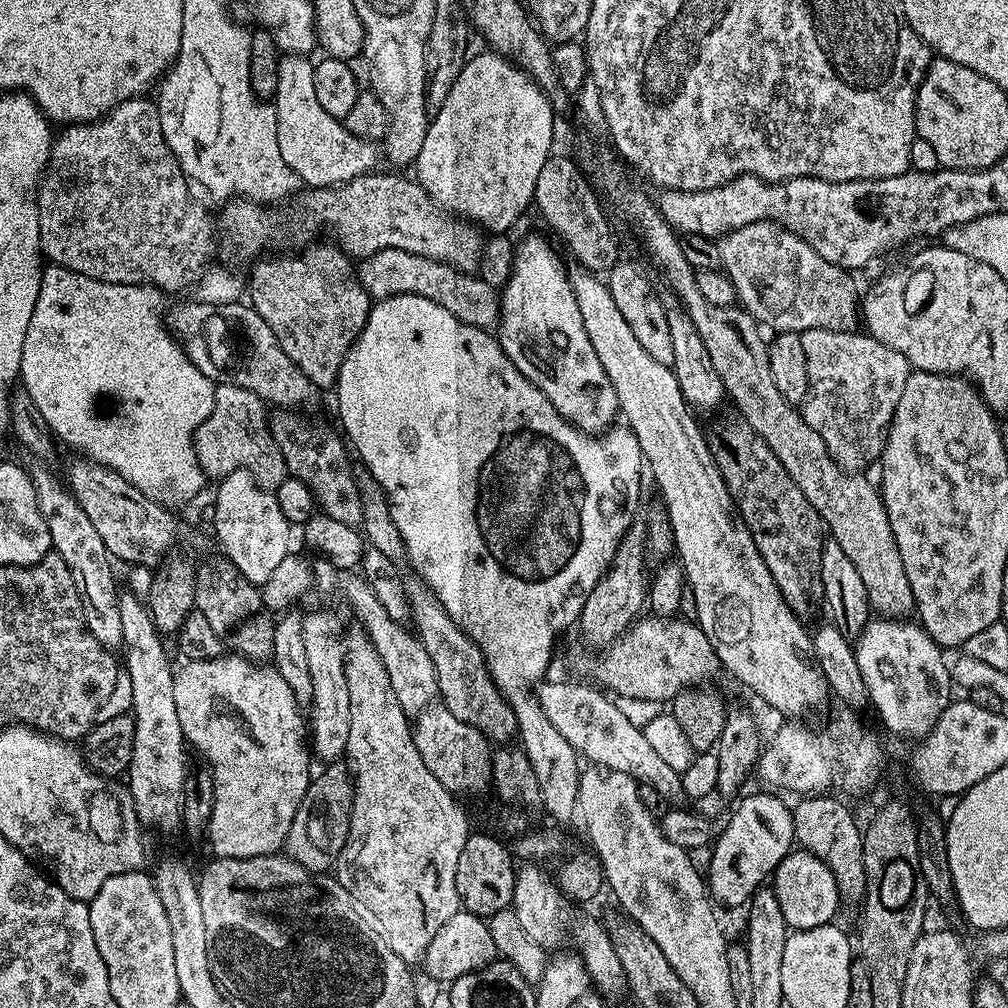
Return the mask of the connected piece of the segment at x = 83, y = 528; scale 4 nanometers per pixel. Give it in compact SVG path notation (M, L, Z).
M44 468L31 469L32 485L36 491L36 505L40 507L42 522L46 522L46 530L52 539L55 555L66 562L70 574L76 583L76 591L80 593L80 601L84 604L84 624L89 634L109 650L119 649L123 645L122 616L118 610L118 587L112 577L113 557L108 547L102 542L98 530L86 518L82 506L68 491L65 481L60 480L52 472Z

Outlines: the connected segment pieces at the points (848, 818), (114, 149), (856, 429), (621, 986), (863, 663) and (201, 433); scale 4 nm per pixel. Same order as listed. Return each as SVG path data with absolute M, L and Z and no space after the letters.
M835 795L805 796L795 802L797 804L792 808L795 843L803 851L814 854L814 858L830 866L830 874L834 874L834 880L838 882L838 894L845 905L859 905L864 898L866 882L866 862L862 862L864 837L861 825L858 826L853 814L844 804L846 802Z
M136 96L133 100L122 102L113 108L101 120L94 120L87 124L69 124L63 129L65 132L52 141L52 153L48 156L48 167L42 173L40 187L36 193L38 210L40 211L40 251L48 256L53 265L64 269L65 272L77 272L86 280L101 280L107 284L139 284L159 288L165 293L180 292L183 288L191 289L203 277L209 267L208 259L212 256L212 239L216 232L208 221L208 216L192 201L188 193L190 181L180 169L176 155L166 142L160 125L160 115L156 109L156 101L144 96Z
M806 330L800 333L802 351L806 353L806 374L808 389L802 405L802 415L807 424L822 436L826 442L826 450L834 458L836 465L845 472L863 473L877 463L888 440L888 428L894 418L894 410L898 406L898 398L902 398L902 390L906 390L906 378L910 371L908 360L898 350L890 350L873 336L860 330L839 332L838 330Z
M525 863L517 871L514 882L514 894L512 895L511 909L516 913L518 922L522 922L522 930L534 938L545 950L556 950L561 947L564 935L572 939L571 947L592 979L592 987L600 993L601 997L616 996L625 991L624 971L622 962L618 962L618 954L612 945L612 937L607 927L600 924L568 924L568 912L564 909L566 898L559 887L551 879L536 880L535 863Z
M872 618L860 632L855 641L858 670L862 670L862 682L866 682L866 690L871 707L876 707L880 720L896 736L916 736L923 738L938 722L939 716L954 699L954 685L949 661L944 661L945 653L936 644L930 634L919 623L913 624L904 618Z
M216 384L214 410L198 426L192 445L205 477L223 478L244 468L267 492L276 492L289 473L282 451L275 444L269 428L270 412L263 400L250 390L233 384Z

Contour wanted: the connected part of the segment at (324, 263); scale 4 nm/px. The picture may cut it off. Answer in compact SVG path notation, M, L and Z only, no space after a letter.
M317 242L309 243L307 247L300 250L297 256L265 255L263 258L257 259L255 263L253 263L257 264L253 266L252 273L249 274L248 280L246 276L246 300L250 307L262 318L262 322L266 322L266 326L270 326L270 330L273 331L274 338L278 340L278 346L282 348L286 354L286 358L290 358L290 362L294 362L294 366L298 366L298 370L302 370L302 374L306 374L306 378L310 378L310 382L316 385L317 389L324 390L324 388L331 389L333 385L335 385L336 379L338 378L338 370L342 366L342 362L346 358L350 346L358 338L358 334L364 328L366 318L370 314L374 300L373 297L369 296L359 279L354 278L353 261L339 246L332 242L327 242L328 244L316 243Z

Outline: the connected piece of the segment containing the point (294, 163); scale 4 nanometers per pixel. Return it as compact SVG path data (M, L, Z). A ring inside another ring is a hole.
M287 54L279 57L278 66L278 86L274 97L276 105L276 125L278 126L278 145L282 150L282 162L298 174L301 185L308 188L334 188L342 184L348 184L354 178L367 176L373 171L378 160L378 148L371 140L363 140L350 130L339 120L335 120L326 110L322 110L322 105L318 103L318 93L314 91L314 67L313 61L308 56L289 56Z

